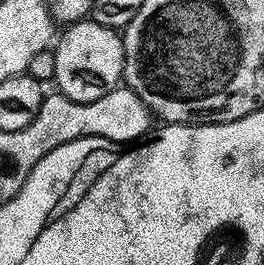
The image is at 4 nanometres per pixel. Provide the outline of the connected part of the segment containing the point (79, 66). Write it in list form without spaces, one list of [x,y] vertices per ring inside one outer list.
[[[91,18],[70,23],[64,30],[53,50],[56,89],[76,102],[97,100],[99,96],[116,89],[124,77],[125,69],[125,49],[118,31],[100,25]]]

